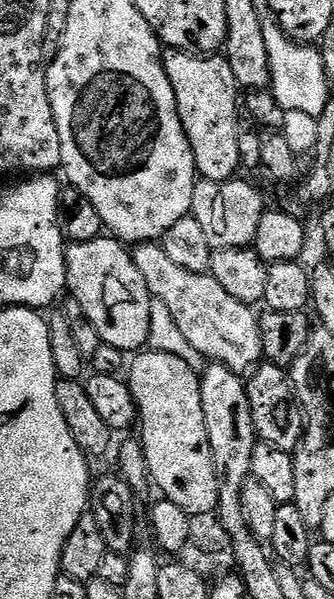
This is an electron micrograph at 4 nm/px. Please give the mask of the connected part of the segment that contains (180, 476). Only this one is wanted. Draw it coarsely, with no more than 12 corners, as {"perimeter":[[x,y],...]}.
{"perimeter":[[139,352],[129,385],[150,481],[218,511],[196,367]]}

